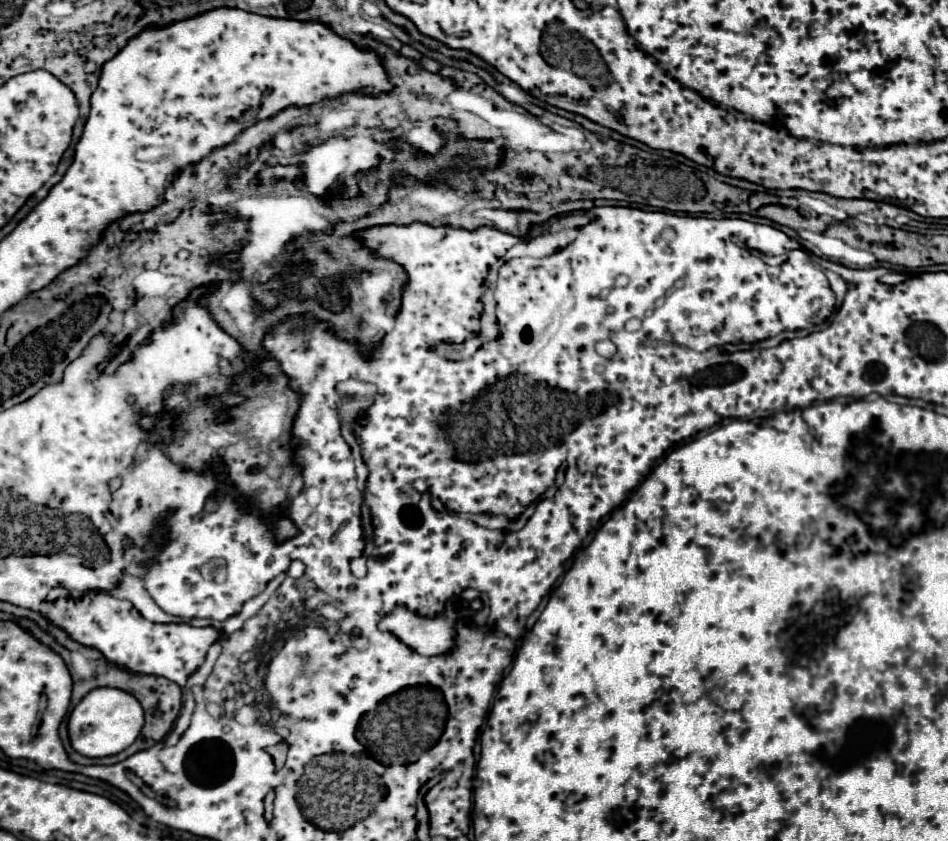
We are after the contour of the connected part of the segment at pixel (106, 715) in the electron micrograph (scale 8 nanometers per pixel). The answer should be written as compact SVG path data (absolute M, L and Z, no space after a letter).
M95 688L91 690L71 712L69 716L69 738L71 746L89 758L113 756L125 750L135 742L143 728L143 708L131 694L123 694L123 690L107 690Z

